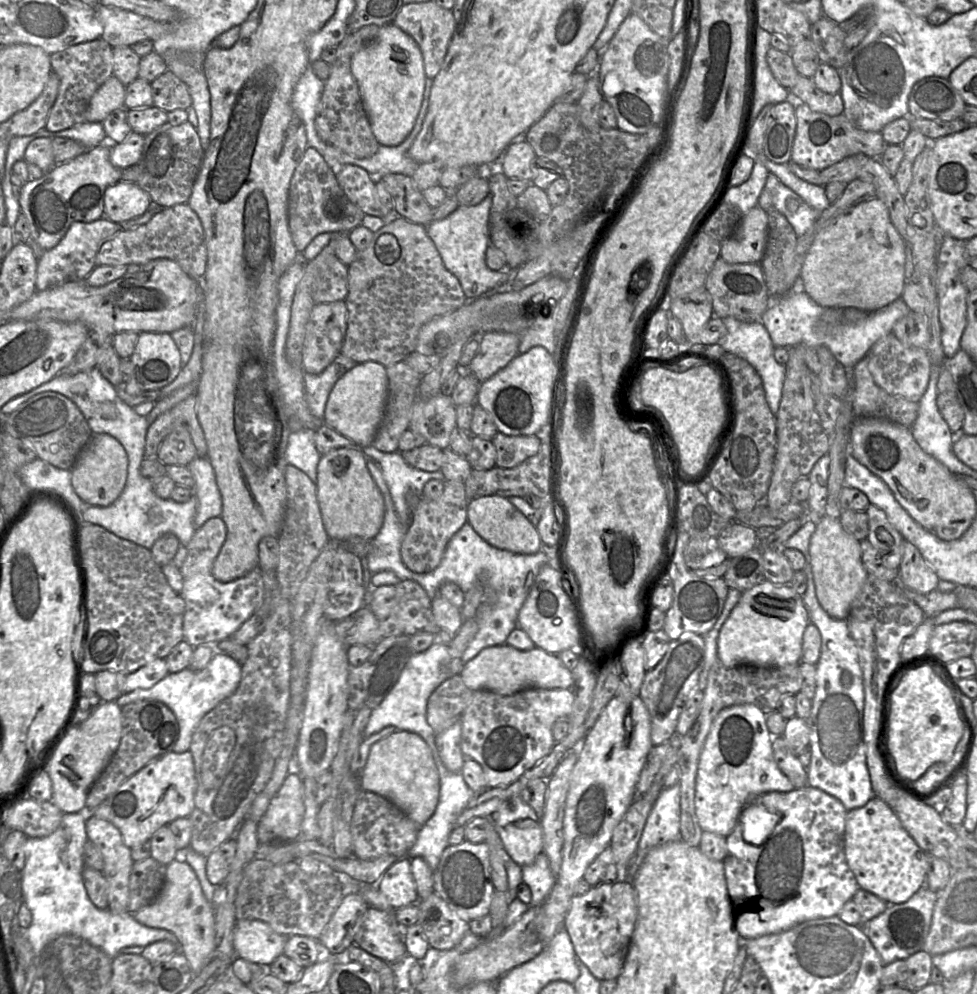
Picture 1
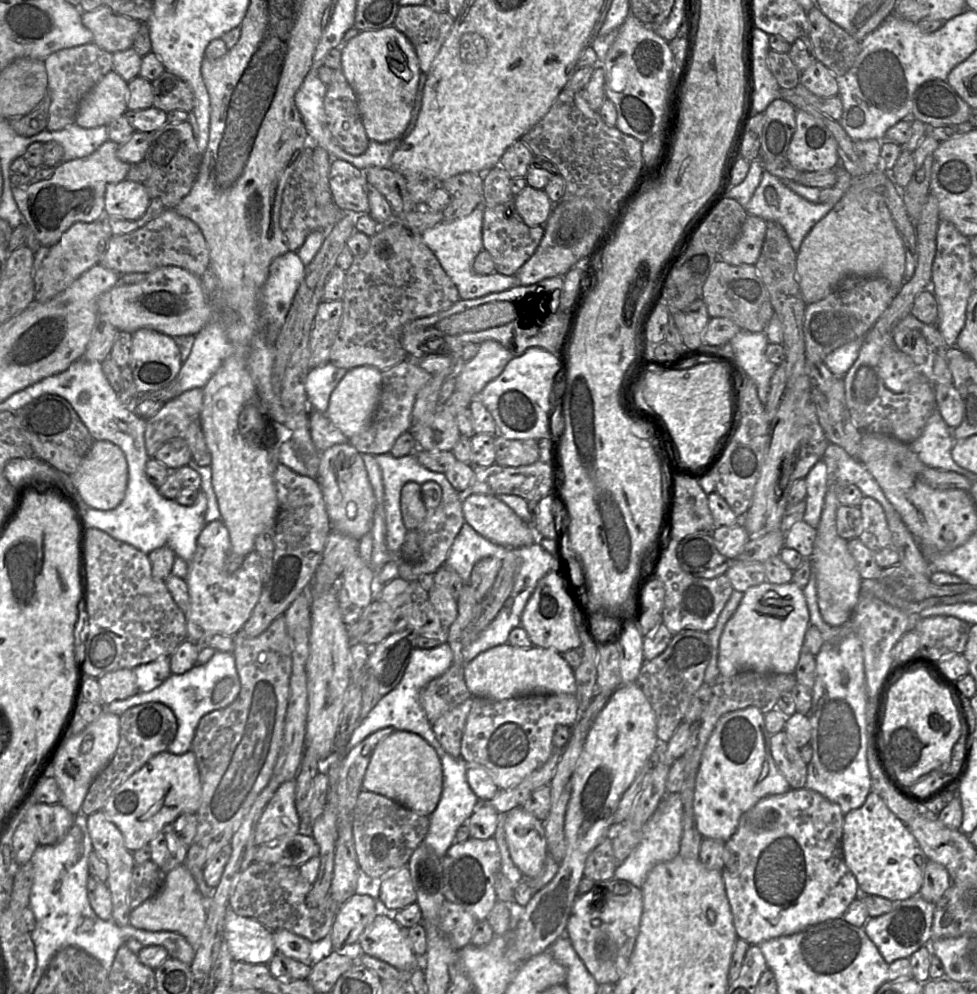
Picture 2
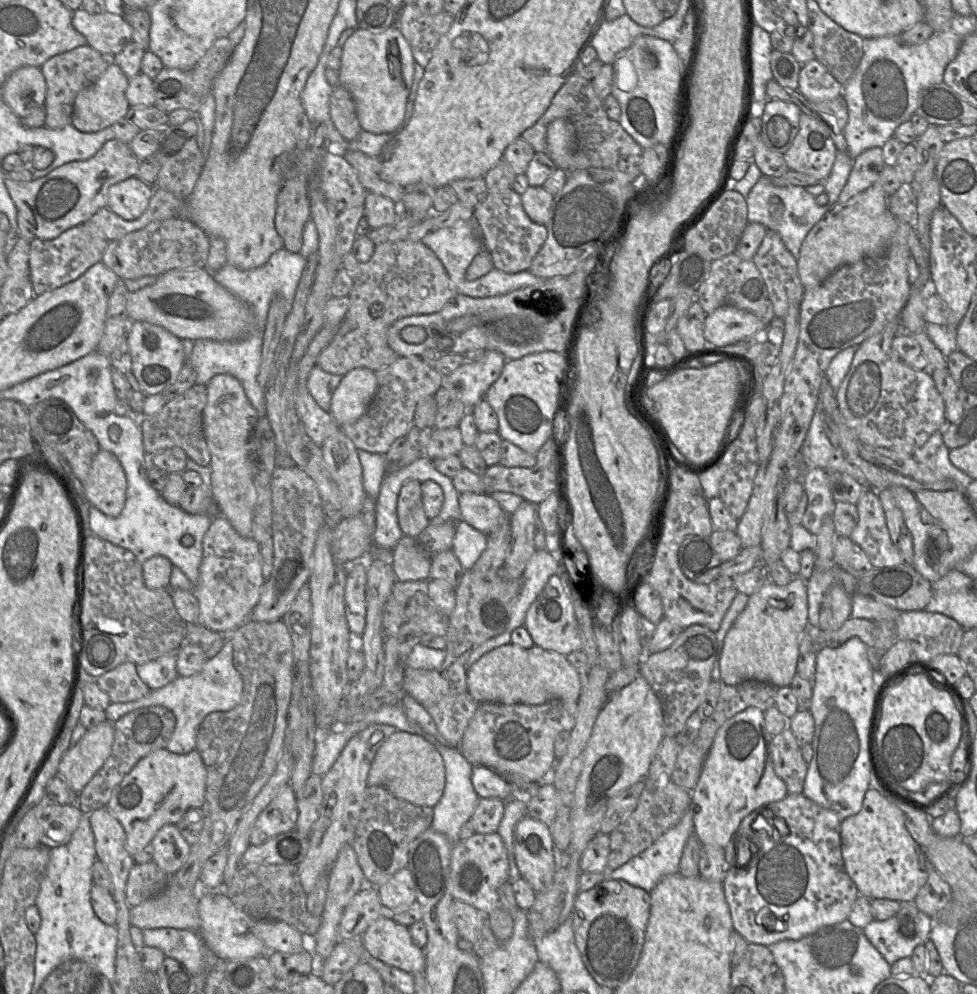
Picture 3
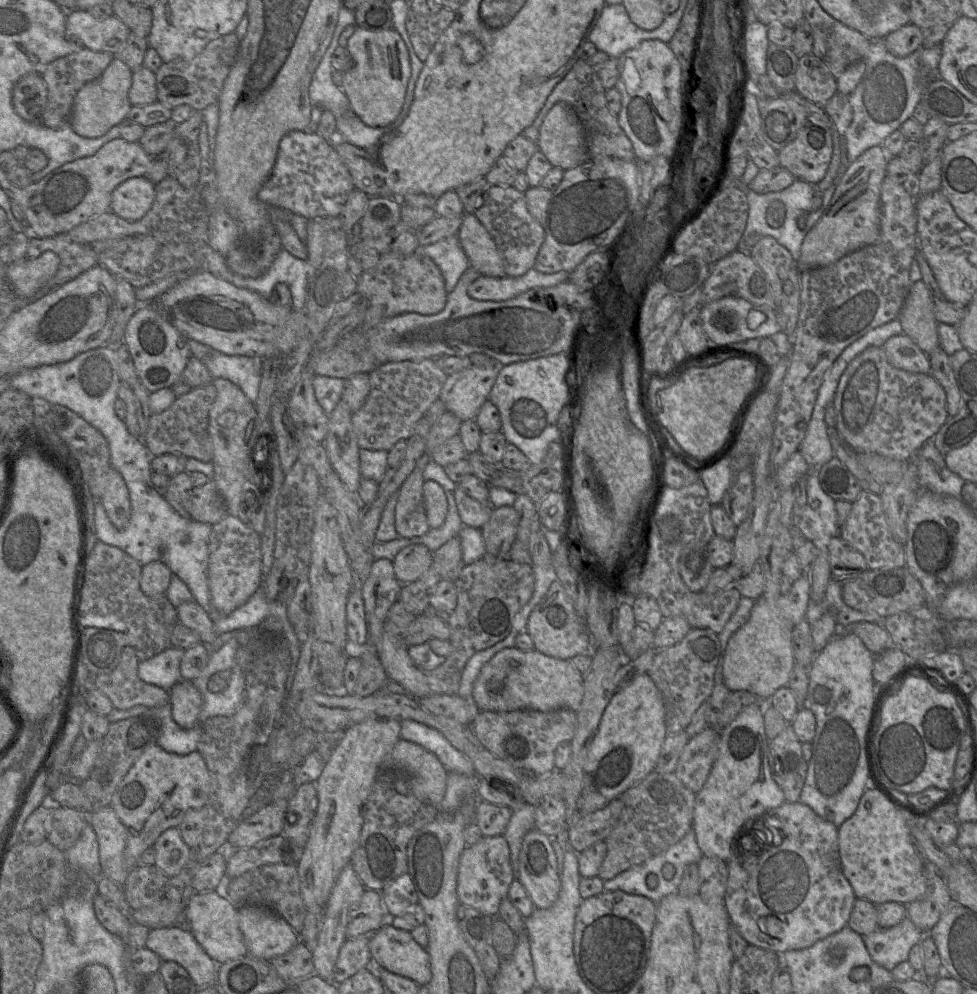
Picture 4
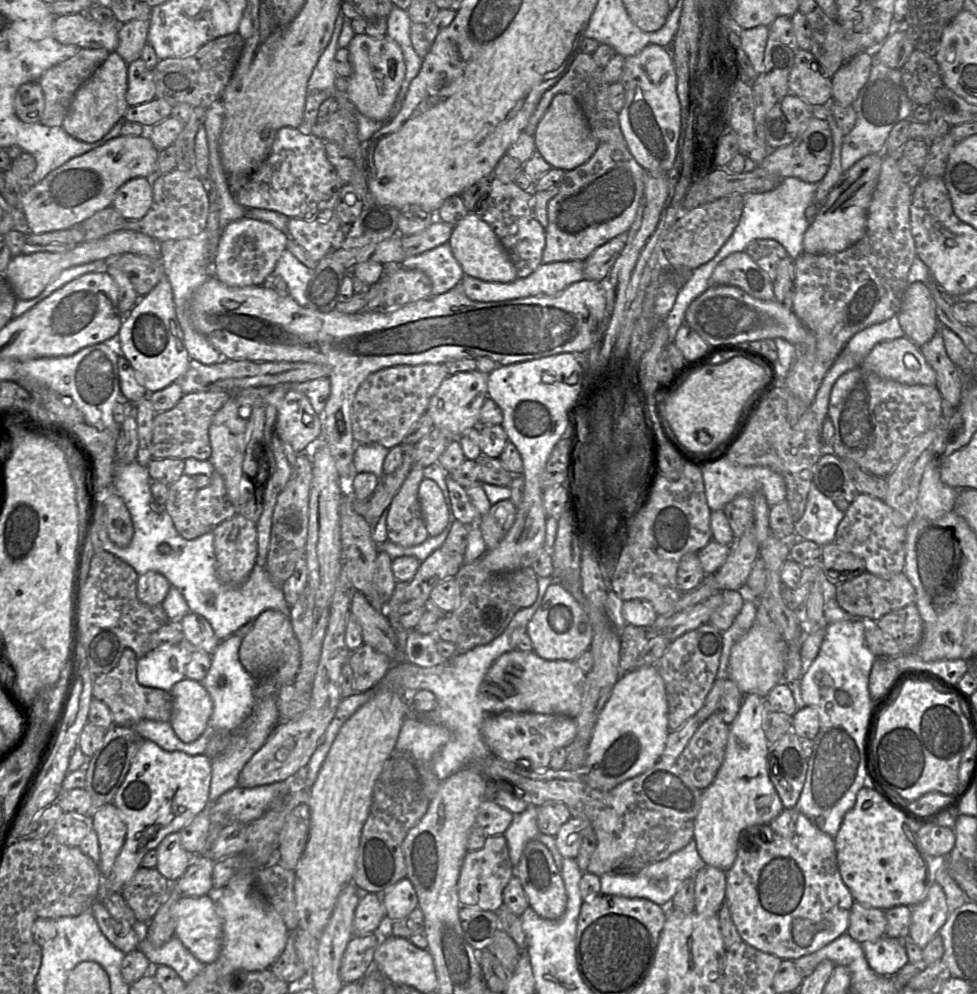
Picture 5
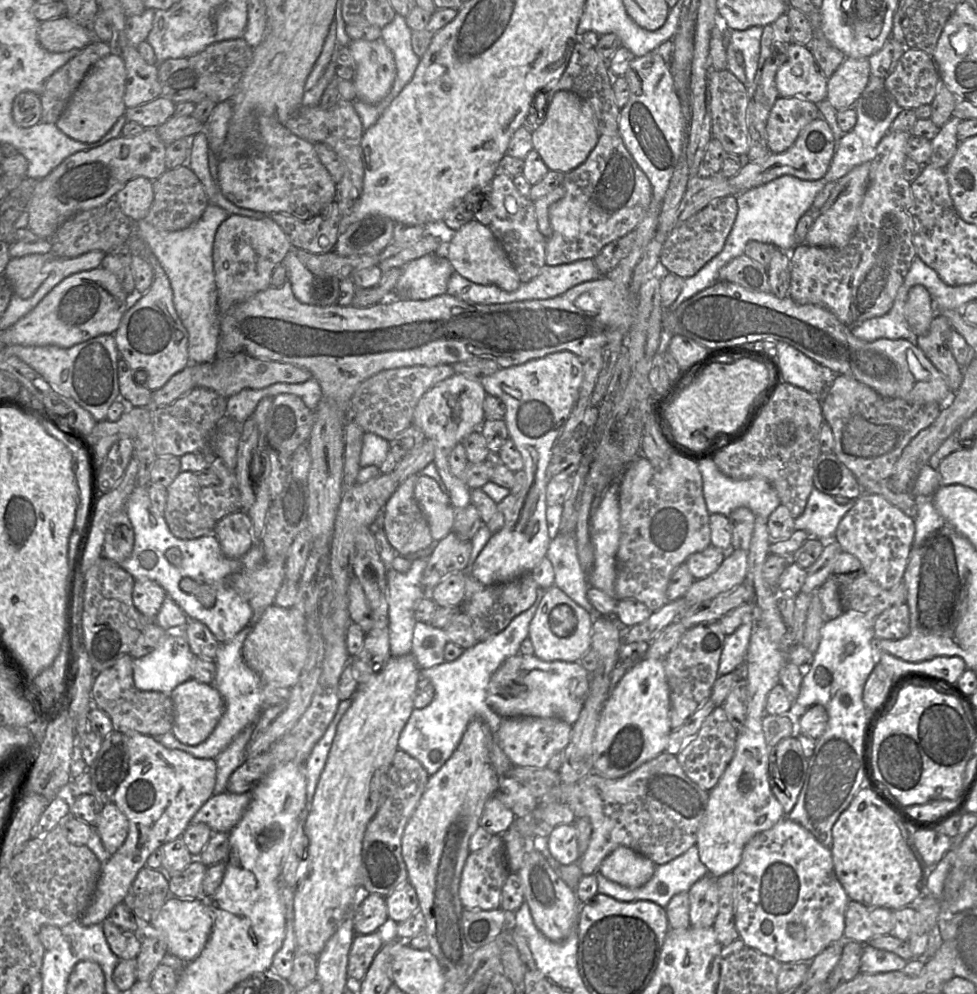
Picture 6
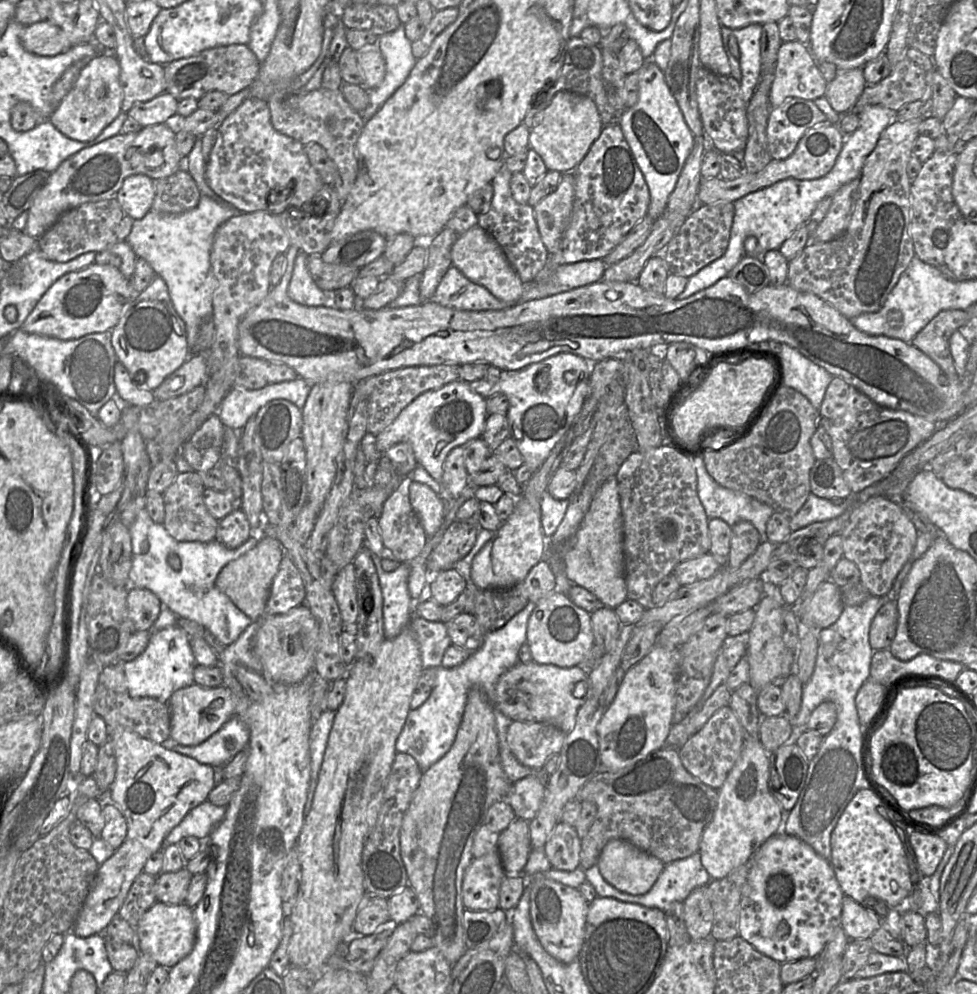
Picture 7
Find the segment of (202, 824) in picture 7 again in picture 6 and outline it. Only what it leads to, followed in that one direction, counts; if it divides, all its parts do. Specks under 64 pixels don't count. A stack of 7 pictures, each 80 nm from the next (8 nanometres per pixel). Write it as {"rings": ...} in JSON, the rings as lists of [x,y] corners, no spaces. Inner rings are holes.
{"rings":[[[225,791],[223,793],[213,795],[194,815],[191,823],[205,823],[214,833],[228,832],[239,823],[243,817],[251,800],[251,792],[243,794],[235,794]]]}

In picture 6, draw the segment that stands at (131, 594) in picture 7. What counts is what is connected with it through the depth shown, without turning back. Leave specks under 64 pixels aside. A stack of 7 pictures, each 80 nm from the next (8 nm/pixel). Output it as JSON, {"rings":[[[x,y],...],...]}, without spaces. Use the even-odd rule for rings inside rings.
{"rings":[[[149,579],[135,580],[132,598],[136,609],[149,620],[155,620],[167,593],[161,585]]]}

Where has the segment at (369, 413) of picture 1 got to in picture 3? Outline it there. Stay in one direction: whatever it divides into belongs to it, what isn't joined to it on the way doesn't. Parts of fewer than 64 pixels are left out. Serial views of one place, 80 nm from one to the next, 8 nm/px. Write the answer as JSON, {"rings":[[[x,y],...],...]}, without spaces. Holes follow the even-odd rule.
{"rings":[[[357,368],[343,376],[335,390],[330,415],[342,427],[358,420],[366,411],[377,389],[375,372]]]}

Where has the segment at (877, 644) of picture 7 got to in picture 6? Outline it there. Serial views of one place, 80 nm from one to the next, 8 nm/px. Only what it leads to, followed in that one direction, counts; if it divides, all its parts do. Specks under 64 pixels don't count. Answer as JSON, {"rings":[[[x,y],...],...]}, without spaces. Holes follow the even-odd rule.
{"rings":[[[906,603],[884,610],[873,621],[874,639],[900,640],[910,632],[909,607]]]}

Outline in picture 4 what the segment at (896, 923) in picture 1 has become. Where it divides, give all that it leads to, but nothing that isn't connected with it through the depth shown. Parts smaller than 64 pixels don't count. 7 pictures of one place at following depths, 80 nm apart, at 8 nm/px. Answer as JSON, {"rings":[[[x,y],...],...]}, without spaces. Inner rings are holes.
{"rings":[[[906,916],[898,925],[864,936],[864,943],[871,959],[888,971],[907,961],[911,948],[919,944],[925,934]]]}

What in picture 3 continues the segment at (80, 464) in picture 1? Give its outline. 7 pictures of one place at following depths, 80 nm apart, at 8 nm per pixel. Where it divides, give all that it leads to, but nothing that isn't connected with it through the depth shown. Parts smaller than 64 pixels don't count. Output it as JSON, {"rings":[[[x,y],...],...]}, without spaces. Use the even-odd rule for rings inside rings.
{"rings":[[[100,449],[94,457],[88,476],[81,481],[89,503],[109,517],[118,517],[126,502],[127,478],[117,457]]]}

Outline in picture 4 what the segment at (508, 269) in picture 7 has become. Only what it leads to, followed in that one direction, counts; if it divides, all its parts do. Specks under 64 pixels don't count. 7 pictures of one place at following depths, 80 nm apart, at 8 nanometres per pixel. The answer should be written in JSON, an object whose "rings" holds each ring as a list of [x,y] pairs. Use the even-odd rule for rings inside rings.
{"rings":[[[473,213],[463,215],[456,235],[469,260],[470,267],[484,276],[506,276],[503,260],[495,242]]]}

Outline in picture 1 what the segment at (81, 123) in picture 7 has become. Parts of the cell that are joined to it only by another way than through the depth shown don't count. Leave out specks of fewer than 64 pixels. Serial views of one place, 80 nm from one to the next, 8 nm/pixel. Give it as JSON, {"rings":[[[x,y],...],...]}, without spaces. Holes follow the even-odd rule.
{"rings":[[[114,75],[93,94],[85,112],[85,122],[102,122],[112,111],[124,107],[126,86]]]}

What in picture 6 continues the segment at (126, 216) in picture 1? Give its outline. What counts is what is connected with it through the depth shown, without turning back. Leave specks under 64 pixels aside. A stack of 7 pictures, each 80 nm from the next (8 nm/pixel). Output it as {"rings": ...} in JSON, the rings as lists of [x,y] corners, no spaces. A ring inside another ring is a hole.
{"rings":[[[143,176],[132,178],[114,198],[125,215],[140,221],[147,215],[154,199],[152,180]]]}

